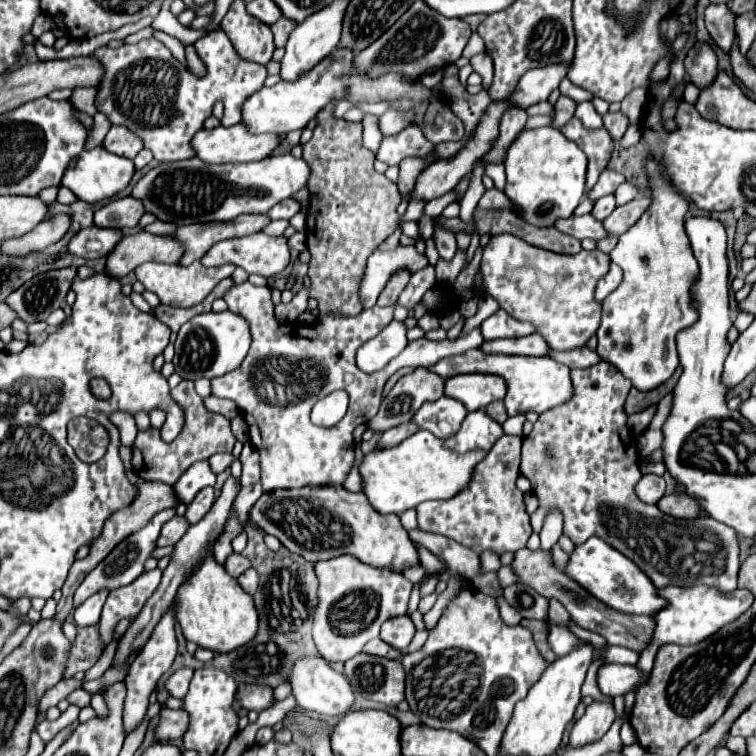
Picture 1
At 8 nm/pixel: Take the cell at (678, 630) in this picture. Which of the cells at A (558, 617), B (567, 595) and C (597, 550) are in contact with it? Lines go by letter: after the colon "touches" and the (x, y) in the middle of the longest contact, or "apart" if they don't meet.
A: apart
B: touches (653, 627)
C: touches (660, 597)

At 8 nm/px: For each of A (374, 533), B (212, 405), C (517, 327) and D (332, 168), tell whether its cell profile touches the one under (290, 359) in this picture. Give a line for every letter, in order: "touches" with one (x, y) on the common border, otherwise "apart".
A: touches (303, 486)
B: touches (228, 399)
C: touches (481, 333)
D: touches (341, 313)

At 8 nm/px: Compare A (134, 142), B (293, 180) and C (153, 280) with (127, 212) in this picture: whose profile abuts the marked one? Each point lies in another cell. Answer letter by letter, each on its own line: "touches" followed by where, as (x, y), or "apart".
A: apart
B: touches (140, 201)
C: apart

